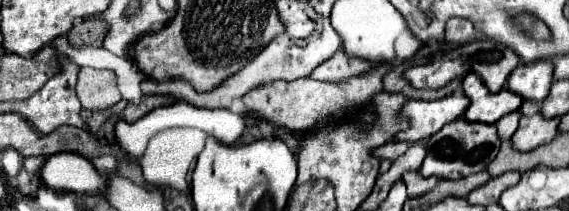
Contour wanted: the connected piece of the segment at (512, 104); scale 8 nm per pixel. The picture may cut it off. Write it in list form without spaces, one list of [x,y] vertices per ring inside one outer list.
[[[471,72],[463,80],[463,92],[471,100],[465,118],[469,122],[485,122],[495,124],[499,118],[503,118],[509,112],[519,110],[523,104],[523,98],[511,90],[499,90],[497,94],[491,94],[487,86],[483,86],[483,80]]]

